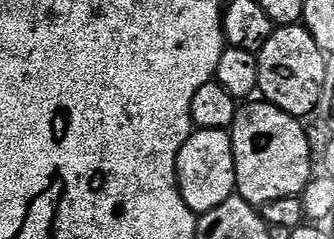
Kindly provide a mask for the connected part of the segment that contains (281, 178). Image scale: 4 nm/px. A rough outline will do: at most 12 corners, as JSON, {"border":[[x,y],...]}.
{"border":[[249,100],[231,127],[236,193],[262,207],[314,177],[298,119]]}

